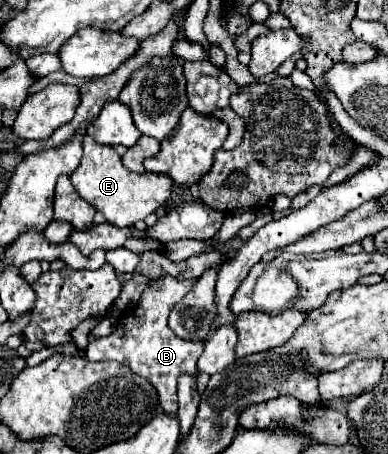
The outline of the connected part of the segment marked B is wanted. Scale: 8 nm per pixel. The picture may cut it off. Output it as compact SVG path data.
M158 277L154 285L148 285L136 303L136 307L130 313L122 313L116 321L114 329L106 337L92 337L86 349L86 357L90 361L118 361L126 365L132 373L148 379L154 389L158 391L160 405L164 413L176 413L178 411L178 397L176 397L176 385L178 377L182 373L194 373L198 375L196 361L204 351L204 341L190 341L180 339L168 329L168 315L190 289L194 289L196 281L178 281L176 277Z

